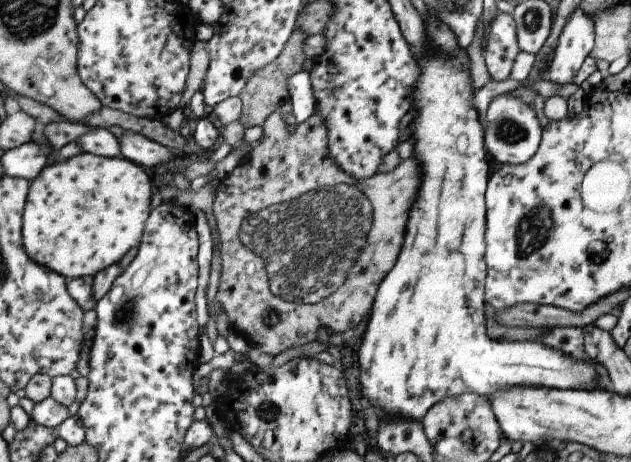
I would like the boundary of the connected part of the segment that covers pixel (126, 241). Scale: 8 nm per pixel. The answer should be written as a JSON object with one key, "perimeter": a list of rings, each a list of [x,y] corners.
{"perimeter":[[[82,152],[67,161],[46,166],[31,181],[23,212],[23,245],[26,254],[45,269],[65,279],[93,277],[118,264],[125,254],[141,243],[151,215],[152,181],[143,168],[119,157],[96,156]]]}

